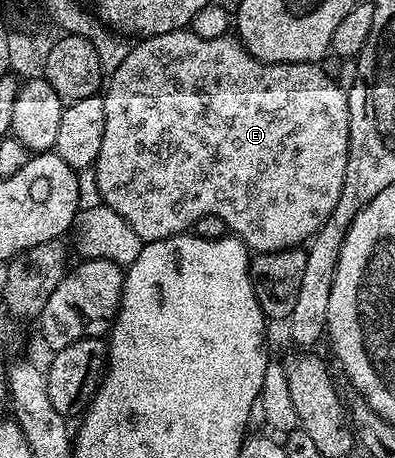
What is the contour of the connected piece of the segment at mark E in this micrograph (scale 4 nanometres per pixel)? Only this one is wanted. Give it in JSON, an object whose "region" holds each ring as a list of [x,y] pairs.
{"region":[[[191,29],[174,30],[173,32],[165,32],[164,34],[153,34],[144,37],[136,46],[132,45],[128,49],[125,60],[121,60],[121,68],[114,70],[105,82],[105,89],[102,91],[101,97],[105,104],[105,136],[101,139],[101,152],[97,156],[94,164],[95,175],[97,176],[97,188],[103,197],[102,205],[113,208],[113,212],[117,212],[121,216],[125,216],[125,220],[129,224],[129,228],[133,228],[133,232],[137,232],[137,236],[141,236],[144,243],[156,242],[162,238],[168,238],[174,234],[181,234],[192,229],[194,222],[199,222],[202,218],[219,217],[225,225],[228,226],[230,233],[234,237],[239,238],[245,243],[248,251],[258,252],[260,254],[272,254],[278,250],[290,250],[299,248],[308,240],[315,237],[315,233],[321,228],[321,224],[325,224],[325,220],[329,220],[329,216],[333,212],[333,208],[337,208],[337,200],[341,196],[341,188],[343,187],[343,178],[347,174],[347,153],[349,152],[349,104],[347,103],[346,89],[341,85],[338,86],[325,71],[322,65],[314,62],[262,62],[257,60],[250,52],[248,52],[238,37],[224,36],[214,38],[213,40],[205,40],[201,36],[197,36]]]}

